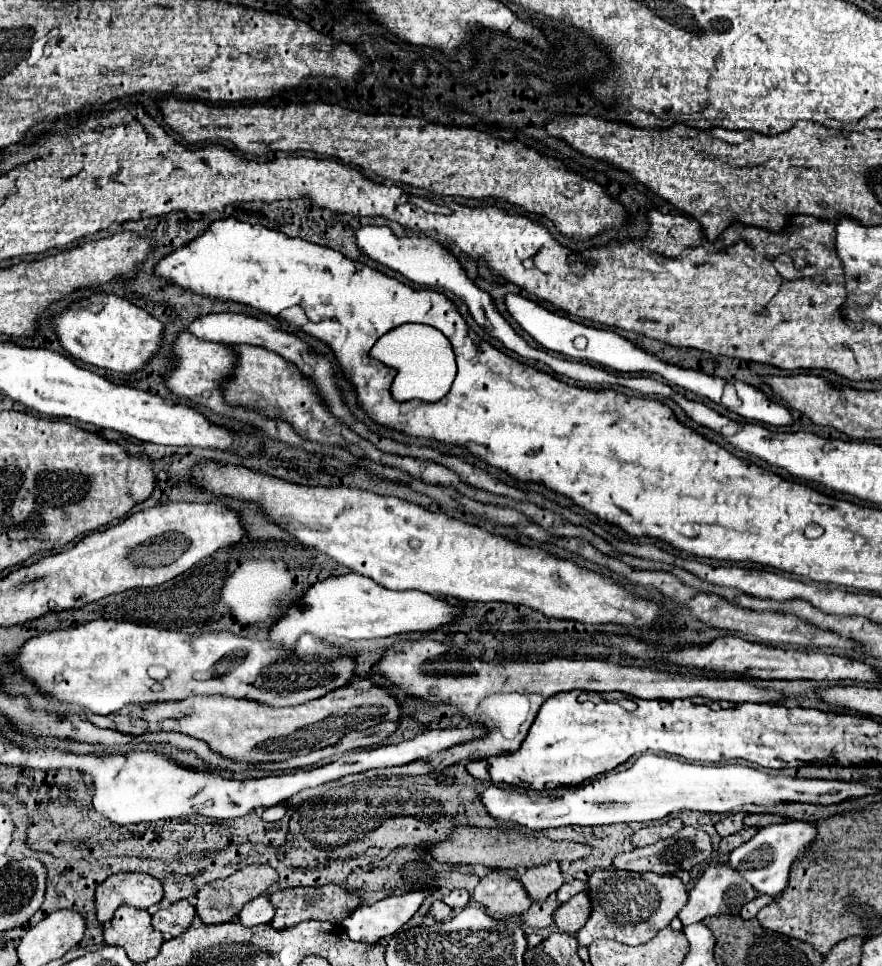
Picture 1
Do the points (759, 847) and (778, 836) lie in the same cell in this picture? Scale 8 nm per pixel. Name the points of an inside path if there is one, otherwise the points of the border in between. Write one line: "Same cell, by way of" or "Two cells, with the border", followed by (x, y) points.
Same cell, by way of (757, 842)

